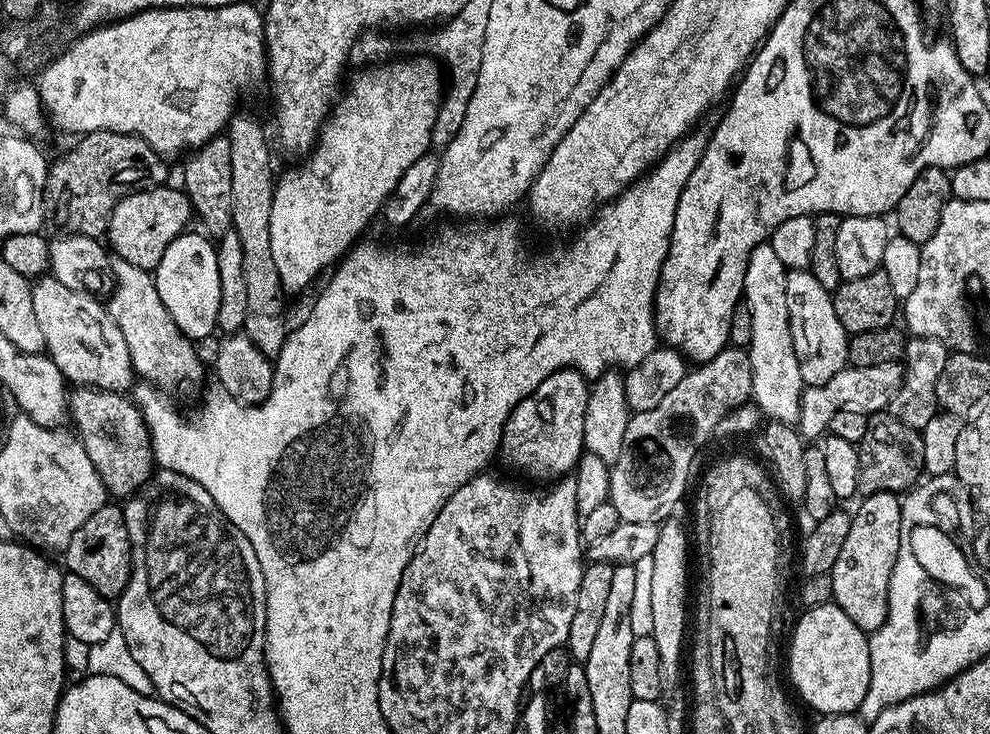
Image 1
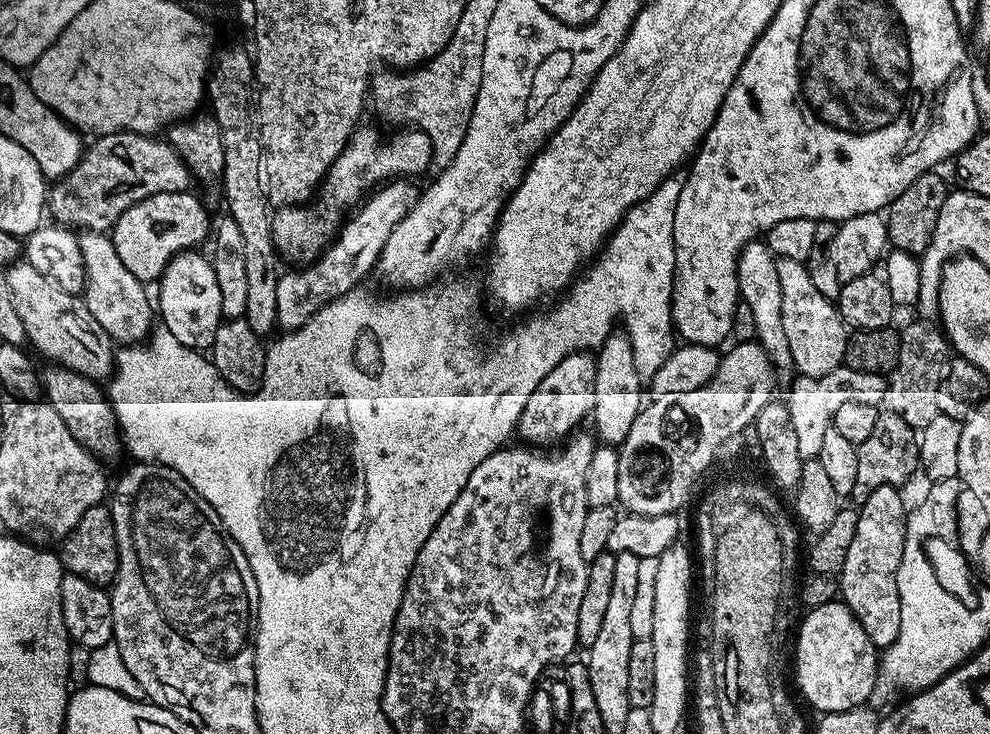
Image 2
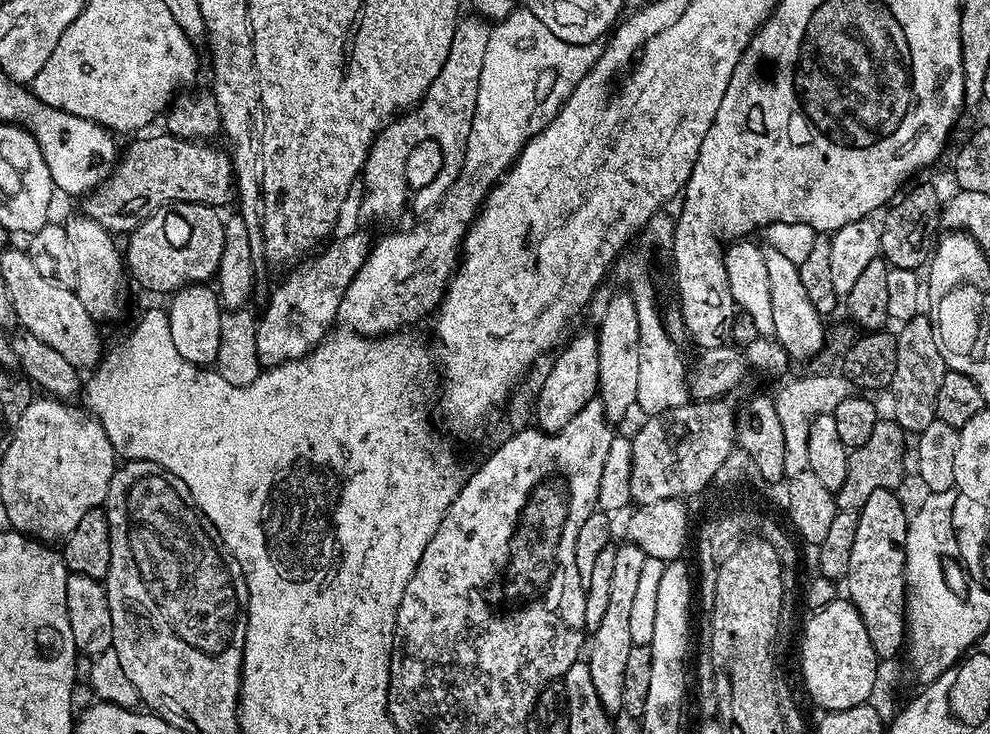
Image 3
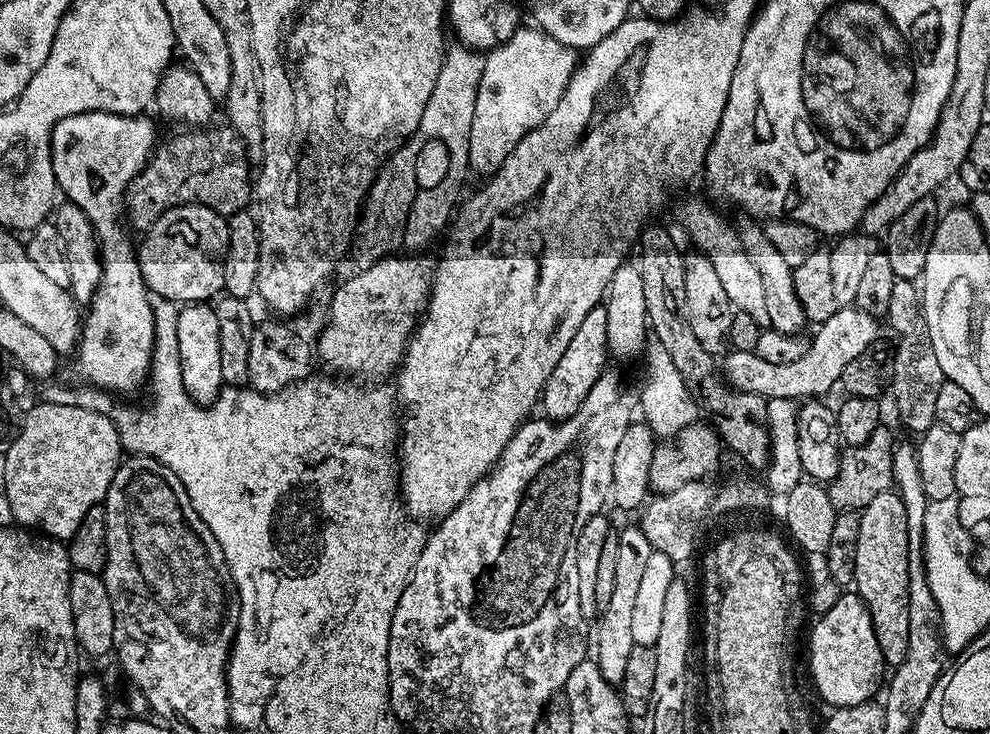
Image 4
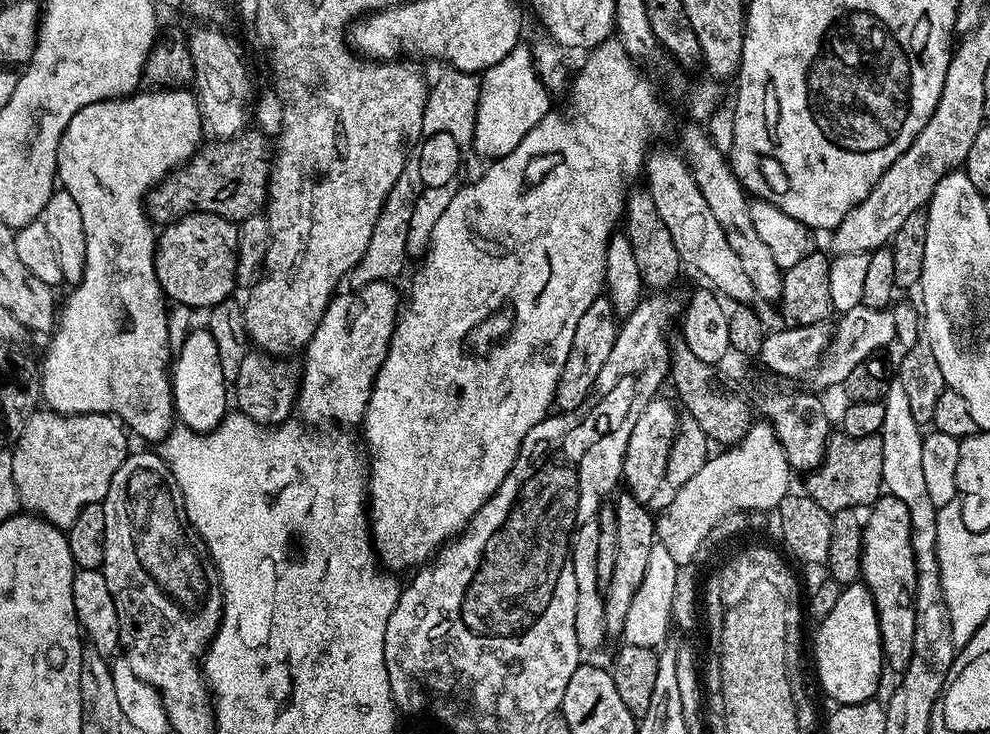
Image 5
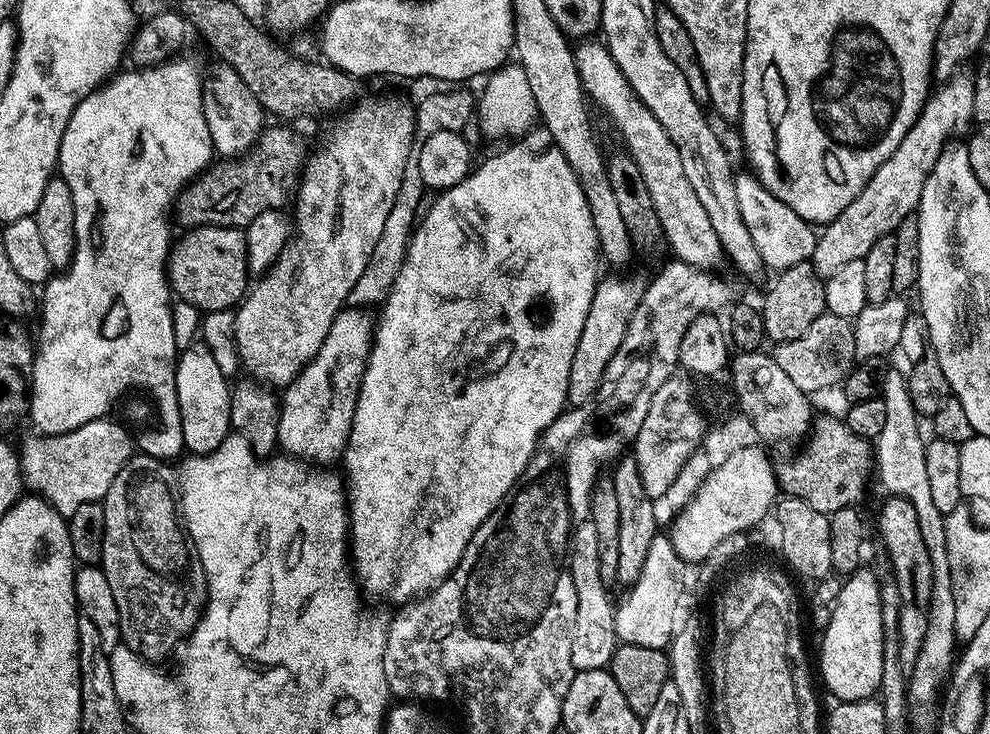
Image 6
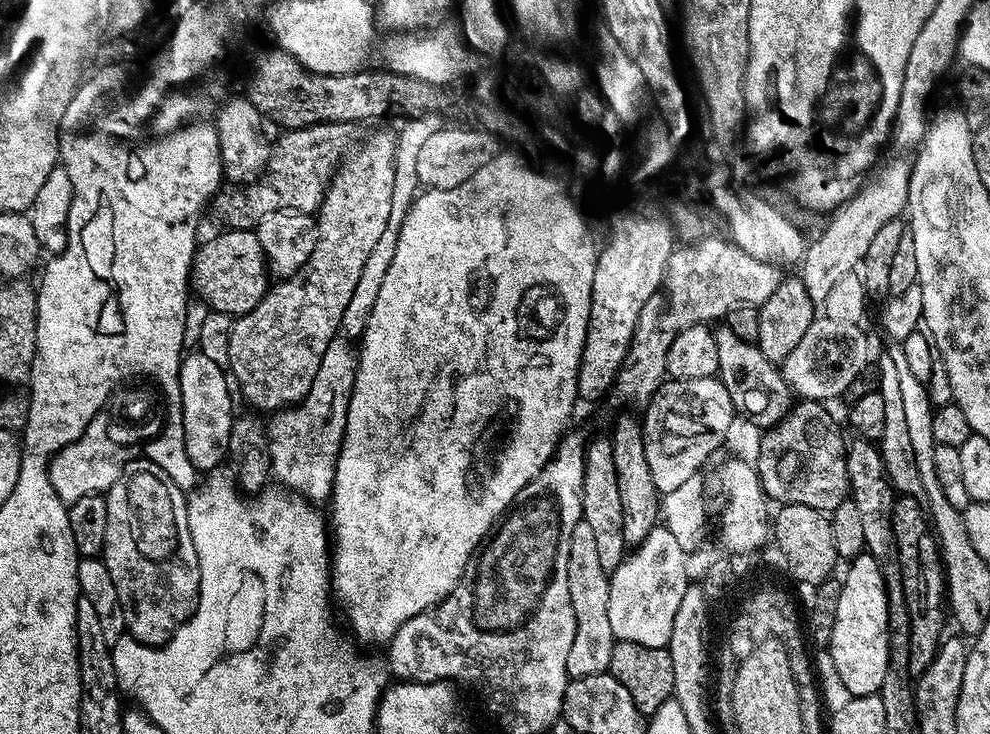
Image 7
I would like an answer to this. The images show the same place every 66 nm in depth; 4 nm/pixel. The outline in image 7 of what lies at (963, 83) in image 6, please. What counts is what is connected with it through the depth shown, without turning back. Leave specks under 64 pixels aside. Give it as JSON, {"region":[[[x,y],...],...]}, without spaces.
{"region":[[[911,159],[894,160],[886,165],[872,181],[869,179],[847,203],[833,213],[830,218],[833,219],[824,233],[809,243],[800,263],[800,279],[814,304],[823,305],[832,286],[859,267],[878,231],[887,222],[899,219],[907,211],[908,180],[912,177],[912,165]]]}

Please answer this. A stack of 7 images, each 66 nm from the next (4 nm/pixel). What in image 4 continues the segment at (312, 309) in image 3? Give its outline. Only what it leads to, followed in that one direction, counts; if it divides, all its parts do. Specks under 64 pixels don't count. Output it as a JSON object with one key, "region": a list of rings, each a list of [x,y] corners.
{"region":[[[323,307],[307,310],[287,318],[272,318],[265,324],[255,325],[250,342],[250,370],[248,384],[257,392],[275,394],[289,385],[309,379],[312,372],[312,356],[317,355],[320,332],[324,329],[326,312]]]}

